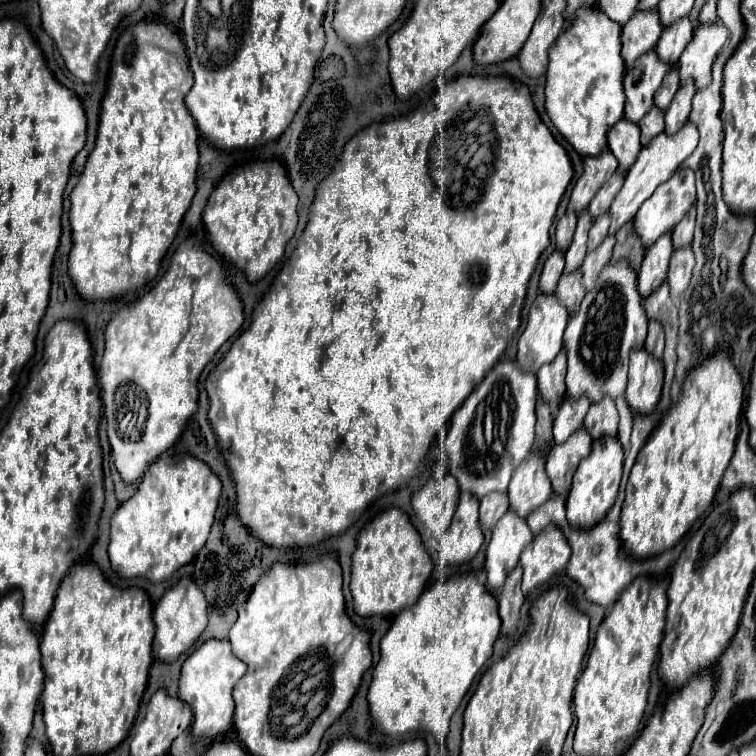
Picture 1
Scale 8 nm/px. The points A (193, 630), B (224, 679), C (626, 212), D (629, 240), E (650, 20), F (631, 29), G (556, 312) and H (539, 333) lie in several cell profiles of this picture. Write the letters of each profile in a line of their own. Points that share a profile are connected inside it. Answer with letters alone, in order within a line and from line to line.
A
B
C
D
E F
G H

